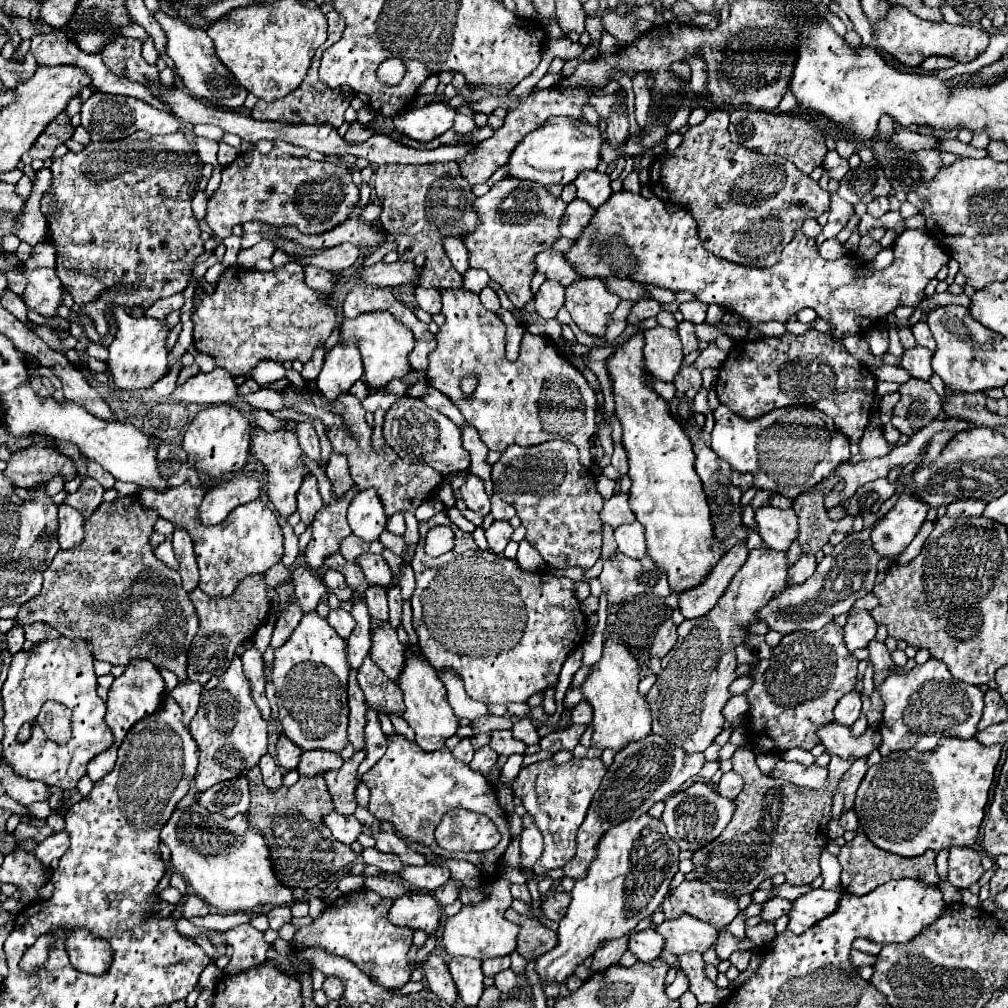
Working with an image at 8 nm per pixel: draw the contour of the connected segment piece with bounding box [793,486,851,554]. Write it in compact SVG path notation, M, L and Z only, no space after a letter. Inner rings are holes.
M815 486L801 492L793 500L793 510L799 516L799 544L805 552L819 552L833 532L846 533L851 531L851 517L842 520L829 520L827 510L823 508L821 494L815 494Z

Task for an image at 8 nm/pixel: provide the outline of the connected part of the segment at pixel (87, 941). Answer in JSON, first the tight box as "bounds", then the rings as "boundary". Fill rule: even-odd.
{"bounds":[67,928,111,974],"boundary":[[[85,928],[67,930],[67,950],[71,956],[71,964],[87,974],[103,974],[111,964],[111,946],[95,938]]]}

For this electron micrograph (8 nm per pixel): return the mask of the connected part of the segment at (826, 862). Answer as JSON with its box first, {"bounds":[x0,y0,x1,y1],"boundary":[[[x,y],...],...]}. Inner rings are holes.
{"bounds":[821,844,841,890],"boundary":[[[827,844],[821,852],[821,876],[823,876],[823,888],[827,890],[841,890],[841,866],[837,862],[837,856],[831,856],[827,850]]]}

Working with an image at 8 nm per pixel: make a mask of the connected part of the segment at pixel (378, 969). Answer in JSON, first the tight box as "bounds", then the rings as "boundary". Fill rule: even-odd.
{"bounds":[291,888,413,988],"boundary":[[[361,888],[351,894],[343,894],[333,904],[329,904],[323,910],[323,914],[317,916],[309,926],[299,928],[291,940],[291,946],[325,948],[333,954],[349,958],[375,984],[387,988],[399,988],[411,978],[411,968],[407,964],[407,950],[411,946],[413,930],[405,926],[393,926],[387,920],[387,910],[391,902],[393,902],[391,898],[381,898],[379,894],[367,888]]]}

